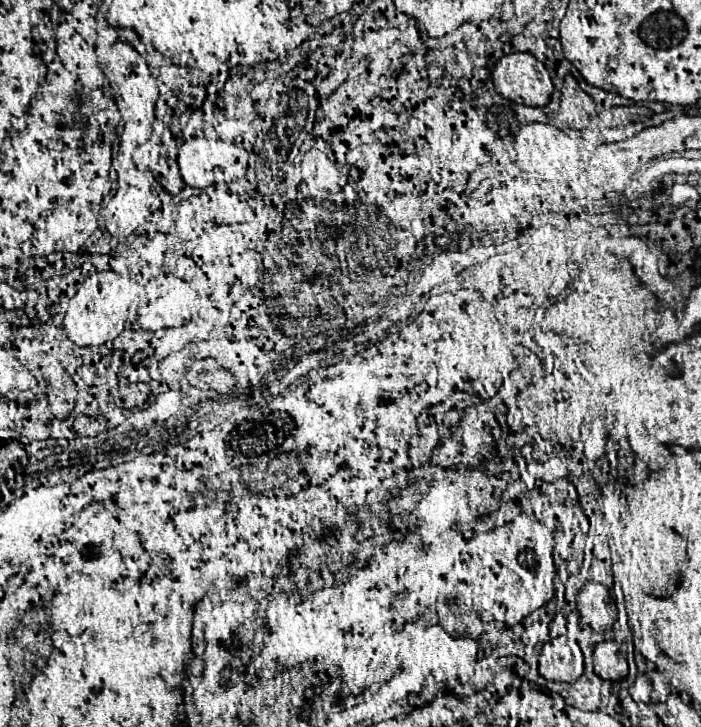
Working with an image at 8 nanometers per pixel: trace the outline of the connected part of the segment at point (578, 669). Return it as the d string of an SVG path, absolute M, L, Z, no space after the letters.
M567 636L549 638L537 656L539 674L555 682L575 682L583 674L583 658L575 640Z

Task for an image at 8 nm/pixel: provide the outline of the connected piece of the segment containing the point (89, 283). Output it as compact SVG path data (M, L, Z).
M111 270L91 272L81 282L75 296L69 300L69 308L67 308L65 320L63 320L67 336L77 346L99 346L109 340L115 340L125 328L127 306L129 306L129 296L123 288L123 278L119 274L115 274Z

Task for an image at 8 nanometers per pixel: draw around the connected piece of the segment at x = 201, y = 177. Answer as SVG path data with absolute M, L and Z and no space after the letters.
M187 138L179 148L177 168L179 176L187 186L193 188L205 188L215 184L231 184L243 178L247 168L247 150L239 144L229 144L223 140L209 140L209 138Z

